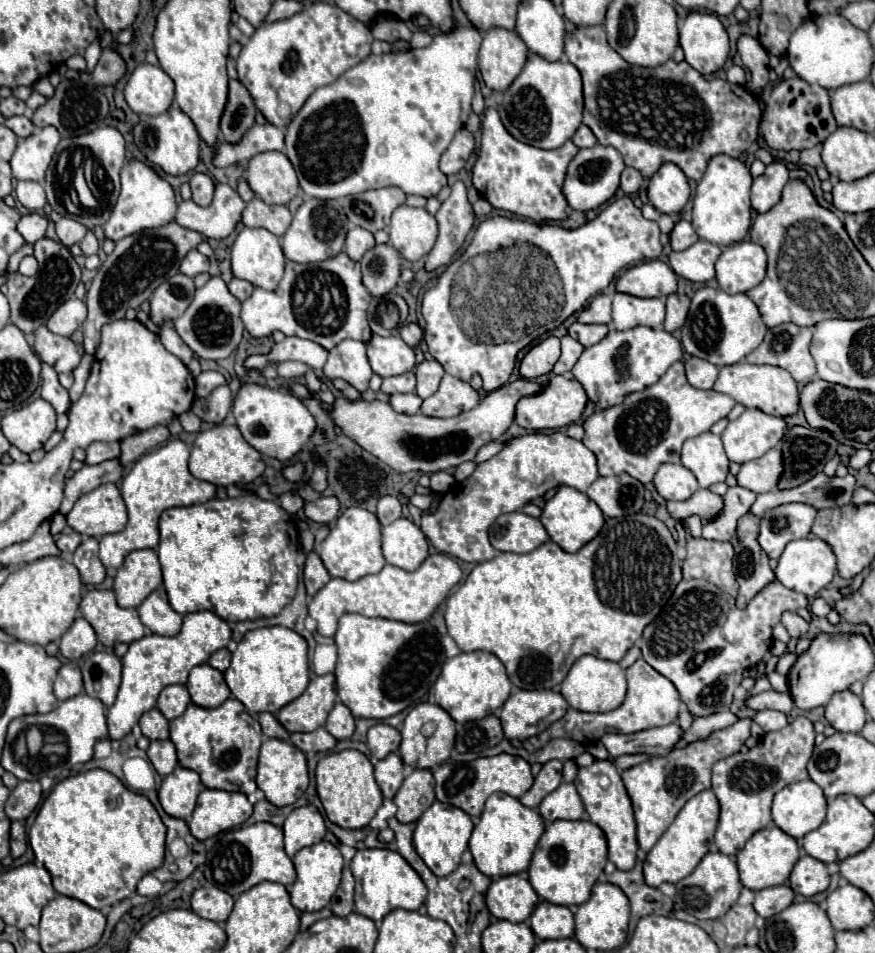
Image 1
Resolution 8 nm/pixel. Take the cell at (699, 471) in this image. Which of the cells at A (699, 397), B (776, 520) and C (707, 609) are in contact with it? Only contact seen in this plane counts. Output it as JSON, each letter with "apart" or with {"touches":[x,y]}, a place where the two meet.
{"A":{"touches":[688,439]},"B":"apart","C":"apart"}

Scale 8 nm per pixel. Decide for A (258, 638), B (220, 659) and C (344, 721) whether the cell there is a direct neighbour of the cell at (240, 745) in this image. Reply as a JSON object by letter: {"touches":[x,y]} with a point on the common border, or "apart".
{"A":{"touches":[242,704]},"B":"apart","C":"apart"}

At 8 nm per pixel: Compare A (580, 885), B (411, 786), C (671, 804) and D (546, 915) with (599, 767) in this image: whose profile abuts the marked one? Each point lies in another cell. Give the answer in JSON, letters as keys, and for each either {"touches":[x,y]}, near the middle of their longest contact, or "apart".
{"A":{"touches":[603,833]},"B":"apart","C":{"touches":[632,810]},"D":"apart"}

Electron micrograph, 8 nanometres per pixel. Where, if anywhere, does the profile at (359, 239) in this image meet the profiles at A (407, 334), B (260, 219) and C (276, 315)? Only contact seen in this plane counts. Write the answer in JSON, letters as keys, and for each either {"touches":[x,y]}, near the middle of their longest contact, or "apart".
{"A":"apart","B":"apart","C":{"touches":[349,257]}}

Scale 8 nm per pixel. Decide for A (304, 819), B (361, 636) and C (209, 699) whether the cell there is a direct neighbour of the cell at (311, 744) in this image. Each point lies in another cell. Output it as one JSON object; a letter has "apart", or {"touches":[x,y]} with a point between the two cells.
{"A":"apart","B":"apart","C":"apart"}

